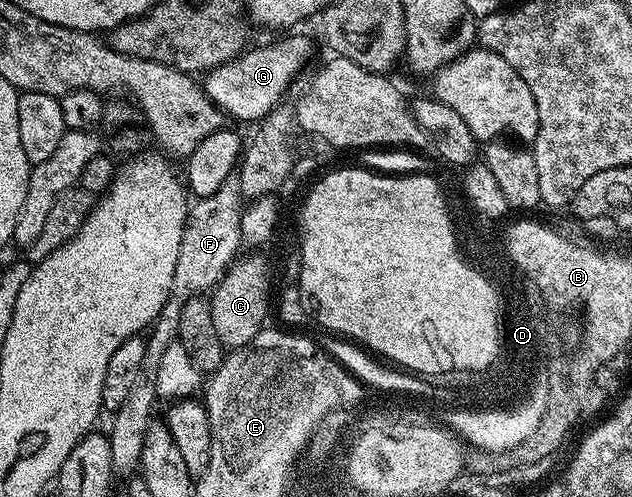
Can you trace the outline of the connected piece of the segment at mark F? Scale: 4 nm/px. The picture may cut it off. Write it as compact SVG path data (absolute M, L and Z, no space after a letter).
M231 176L211 196L198 199L190 207L189 219L185 223L183 240L180 241L179 254L176 258L172 292L164 302L160 315L150 326L146 337L144 362L136 377L138 382L141 382L141 378L149 378L145 386L149 386L154 393L157 386L157 371L163 361L163 353L171 343L178 339L181 310L185 302L193 295L198 295L203 288L212 289L232 265L240 251L242 206L241 185L235 176Z

